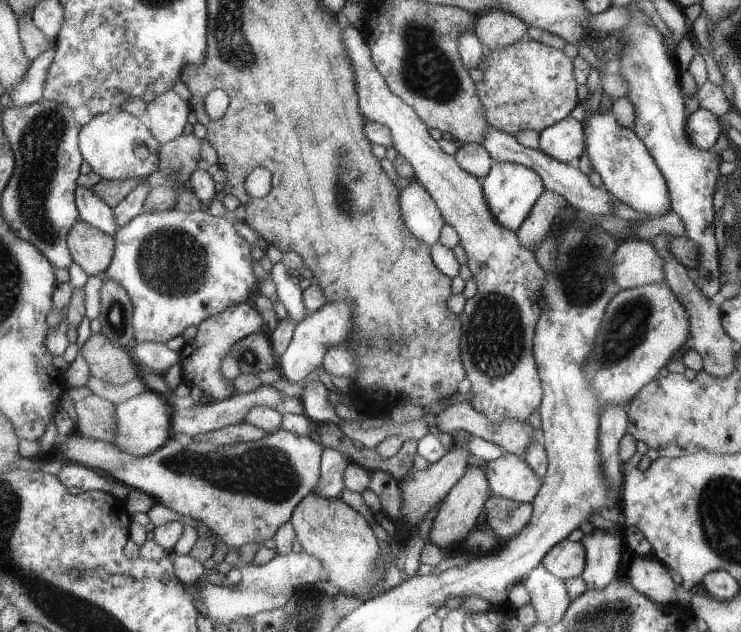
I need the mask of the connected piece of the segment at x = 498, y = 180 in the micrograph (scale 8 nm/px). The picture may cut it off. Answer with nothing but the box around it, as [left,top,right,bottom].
[484,161,545,232]

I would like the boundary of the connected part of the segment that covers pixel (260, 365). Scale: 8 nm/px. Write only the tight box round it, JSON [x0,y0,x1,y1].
[229,329,280,374]

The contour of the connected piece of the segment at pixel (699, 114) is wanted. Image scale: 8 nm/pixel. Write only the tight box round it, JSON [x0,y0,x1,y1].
[687,106,725,151]

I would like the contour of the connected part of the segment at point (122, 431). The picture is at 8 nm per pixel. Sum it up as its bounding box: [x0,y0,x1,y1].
[113,388,173,456]

